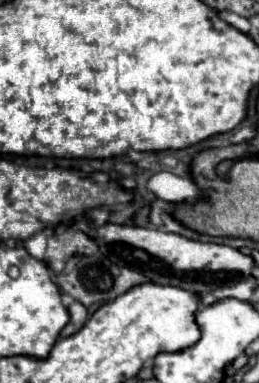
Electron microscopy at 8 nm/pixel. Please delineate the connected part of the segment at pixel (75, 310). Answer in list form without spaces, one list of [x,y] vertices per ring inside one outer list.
[[[74,301],[74,303],[68,307],[68,313],[70,313],[68,333],[76,333],[76,331],[86,323],[86,319],[88,319],[88,311],[86,311],[84,305],[80,305],[80,303]]]

